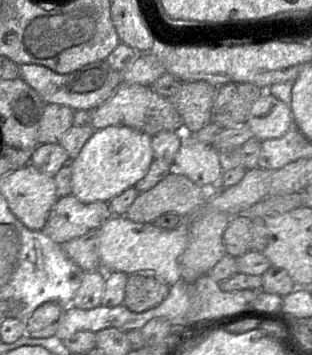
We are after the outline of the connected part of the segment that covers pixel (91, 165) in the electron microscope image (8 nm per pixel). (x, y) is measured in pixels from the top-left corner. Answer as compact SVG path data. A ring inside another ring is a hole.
M127 126L94 130L78 156L71 159L72 195L83 203L109 202L134 187L148 172L154 159L151 136Z

